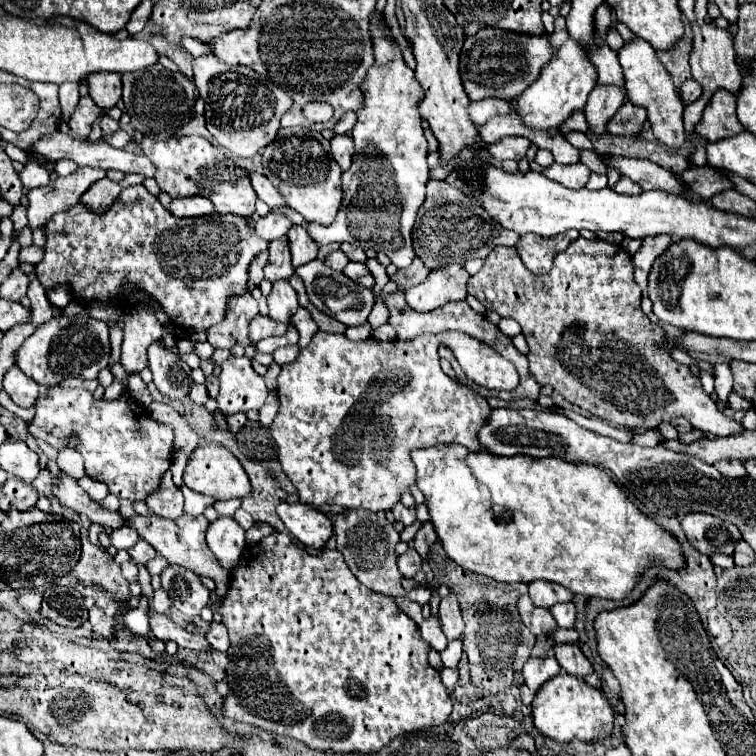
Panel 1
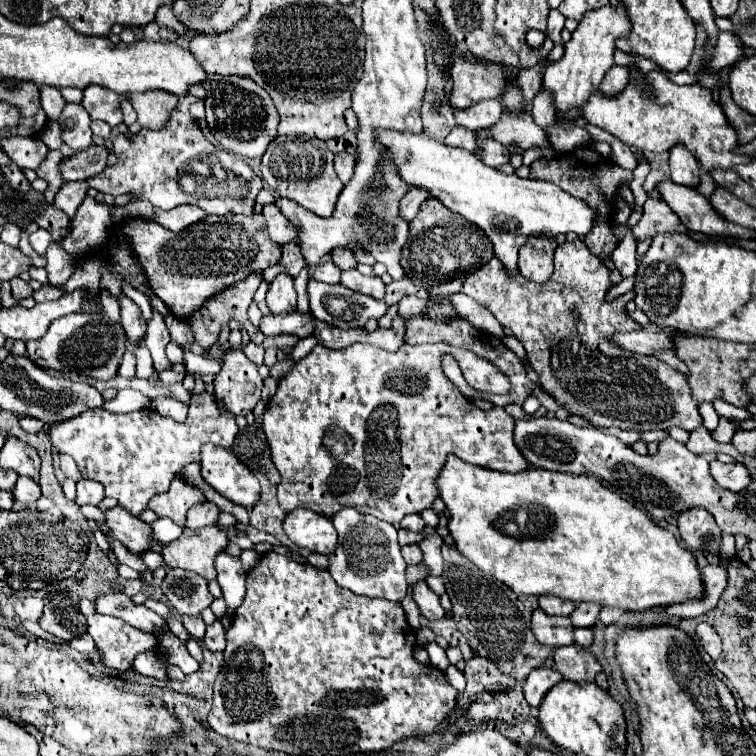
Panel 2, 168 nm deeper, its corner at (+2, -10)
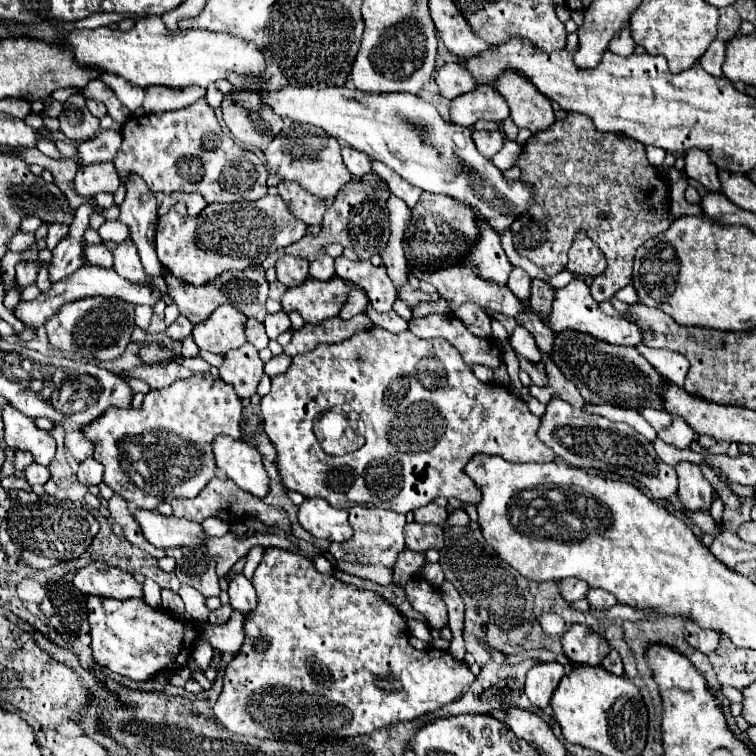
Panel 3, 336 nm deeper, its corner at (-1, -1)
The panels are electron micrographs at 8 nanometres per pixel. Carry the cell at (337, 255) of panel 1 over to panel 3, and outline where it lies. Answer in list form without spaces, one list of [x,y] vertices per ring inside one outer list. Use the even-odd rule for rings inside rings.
[[[322,255],[310,263],[310,277],[328,281],[334,277],[334,259],[330,255]]]

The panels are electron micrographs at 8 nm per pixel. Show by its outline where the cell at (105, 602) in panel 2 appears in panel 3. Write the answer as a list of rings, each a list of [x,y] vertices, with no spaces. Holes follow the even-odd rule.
[[[92,561],[86,567],[80,567],[74,575],[74,587],[88,595],[128,599],[142,597],[142,585],[126,571],[118,567],[106,567],[106,563]]]

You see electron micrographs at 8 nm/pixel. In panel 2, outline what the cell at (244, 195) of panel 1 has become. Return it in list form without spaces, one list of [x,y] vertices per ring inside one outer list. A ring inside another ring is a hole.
[[[179,110],[171,112],[165,128],[157,132],[141,128],[131,140],[125,138],[125,124],[119,126],[119,132],[121,134],[113,140],[113,150],[119,156],[119,164],[87,178],[89,186],[111,196],[133,192],[139,198],[147,198],[155,208],[161,210],[193,204],[215,216],[253,214],[255,196],[261,190],[261,178],[253,174],[245,160],[213,146],[191,116],[181,114]]]

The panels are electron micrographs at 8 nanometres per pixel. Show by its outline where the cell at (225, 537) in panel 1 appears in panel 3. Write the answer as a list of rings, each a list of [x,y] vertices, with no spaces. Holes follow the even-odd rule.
[[[238,575],[230,581],[230,589],[228,589],[228,595],[230,595],[230,605],[240,611],[242,615],[248,615],[254,611],[256,607],[256,591],[254,591],[254,585],[244,577],[244,575]]]

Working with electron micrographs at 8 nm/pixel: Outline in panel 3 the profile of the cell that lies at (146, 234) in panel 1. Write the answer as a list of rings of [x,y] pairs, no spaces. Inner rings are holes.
[[[266,195],[258,201],[208,205],[198,217],[186,213],[186,205],[174,205],[156,225],[156,253],[160,263],[190,285],[204,285],[226,269],[260,265],[272,251],[284,249],[306,235],[308,225],[290,215],[280,195]]]

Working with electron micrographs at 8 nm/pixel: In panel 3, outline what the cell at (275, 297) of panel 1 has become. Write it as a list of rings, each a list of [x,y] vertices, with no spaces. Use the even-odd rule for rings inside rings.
[[[282,255],[276,261],[276,271],[278,271],[278,281],[284,283],[288,289],[296,287],[306,281],[308,277],[308,261],[296,255]]]

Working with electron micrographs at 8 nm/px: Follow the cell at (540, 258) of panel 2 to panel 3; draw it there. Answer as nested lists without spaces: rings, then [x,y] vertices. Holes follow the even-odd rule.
[[[568,113],[564,119],[556,121],[554,127],[532,135],[516,163],[522,169],[522,183],[534,187],[534,207],[520,215],[512,223],[514,249],[542,267],[548,275],[556,275],[566,269],[568,249],[578,231],[584,231],[606,257],[606,271],[600,275],[600,301],[608,301],[618,289],[630,285],[632,281],[632,263],[636,249],[656,233],[666,231],[676,217],[670,217],[670,185],[668,179],[650,165],[646,159],[646,147],[634,139],[622,139],[610,133],[600,133],[594,129],[590,119],[580,113]]]

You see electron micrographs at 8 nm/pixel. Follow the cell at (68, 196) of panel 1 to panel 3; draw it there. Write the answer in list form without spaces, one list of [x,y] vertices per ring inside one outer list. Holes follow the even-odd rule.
[[[92,163],[80,167],[74,179],[76,193],[84,197],[94,197],[100,191],[114,193],[120,187],[118,171],[114,171],[114,163]]]

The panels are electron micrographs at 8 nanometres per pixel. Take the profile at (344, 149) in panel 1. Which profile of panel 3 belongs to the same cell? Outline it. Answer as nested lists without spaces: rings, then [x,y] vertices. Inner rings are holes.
[[[344,147],[344,149],[342,149],[342,157],[344,157],[346,167],[350,169],[350,173],[352,173],[356,179],[360,179],[362,175],[366,175],[366,173],[372,171],[372,159],[370,159],[366,153],[354,151],[352,147]]]

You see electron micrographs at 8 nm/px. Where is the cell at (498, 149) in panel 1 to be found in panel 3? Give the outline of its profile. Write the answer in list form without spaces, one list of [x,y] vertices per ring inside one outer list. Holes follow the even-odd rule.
[[[472,131],[472,139],[478,151],[482,151],[482,155],[486,155],[488,159],[492,159],[502,149],[504,143],[500,131]]]

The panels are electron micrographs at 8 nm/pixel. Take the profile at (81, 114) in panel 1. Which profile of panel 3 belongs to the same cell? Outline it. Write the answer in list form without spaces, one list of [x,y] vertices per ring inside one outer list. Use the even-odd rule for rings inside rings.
[[[82,93],[72,95],[66,103],[62,113],[58,115],[60,119],[60,129],[62,133],[70,139],[70,141],[86,141],[90,137],[94,137],[100,131],[100,119],[94,117],[88,107],[86,107],[86,99]]]

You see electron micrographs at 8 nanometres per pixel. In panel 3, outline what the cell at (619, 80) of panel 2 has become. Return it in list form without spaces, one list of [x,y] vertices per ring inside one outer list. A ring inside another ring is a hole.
[[[630,25],[622,27],[622,31],[618,31],[614,35],[614,39],[608,43],[608,49],[616,55],[622,55],[622,57],[628,57],[634,53],[634,39],[632,39],[632,31],[630,31]]]

